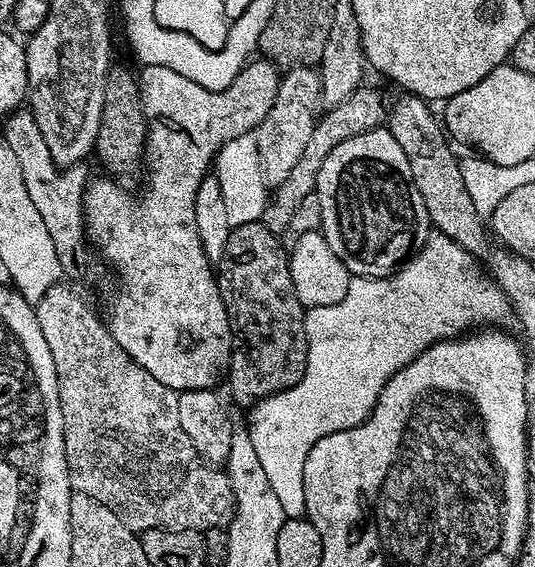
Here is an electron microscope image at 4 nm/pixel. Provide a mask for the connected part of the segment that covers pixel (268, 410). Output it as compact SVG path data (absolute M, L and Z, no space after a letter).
M446 237L426 239L416 254L402 263L392 275L382 279L350 278L347 297L343 297L343 301L335 305L308 308L305 312L305 339L309 348L303 377L294 387L261 400L247 415L251 443L261 449L258 453L259 459L275 459L275 467L283 473L283 483L287 487L293 519L300 519L305 515L305 451L282 451L275 448L280 445L281 438L290 439L293 443L308 444L314 438L309 427L340 429L359 425L373 412L379 393L383 385L387 385L389 378L399 373L399 369L403 369L411 361L415 361L415 357L422 355L431 345L472 332L476 323L501 325L510 315L509 298L501 291L501 287L486 274L482 264L472 253L459 246L454 239Z

